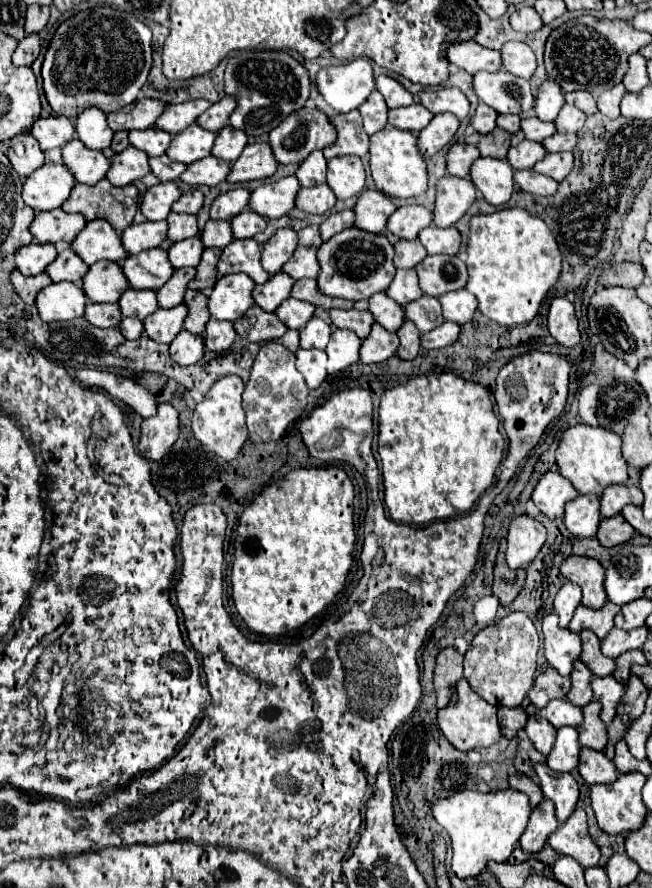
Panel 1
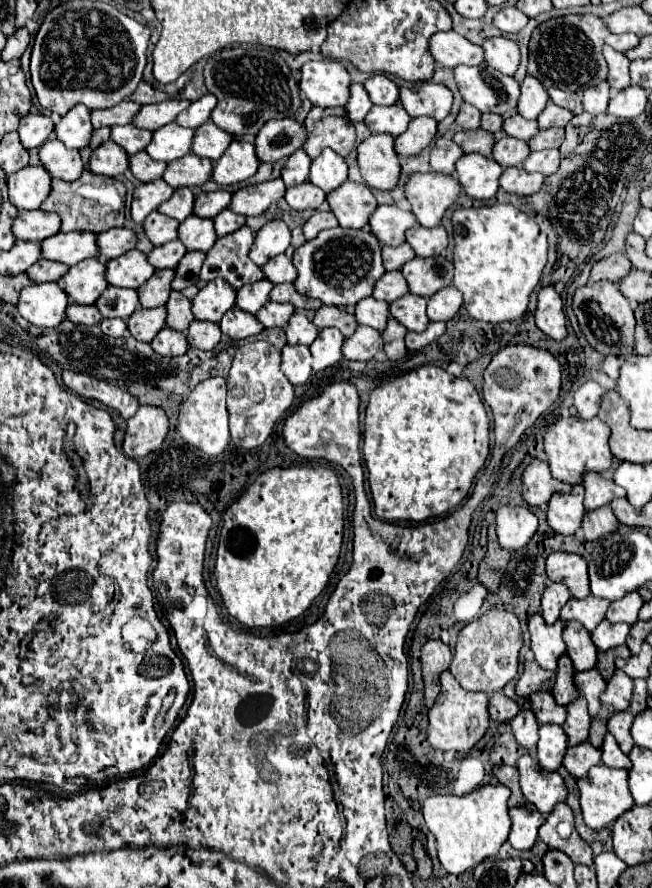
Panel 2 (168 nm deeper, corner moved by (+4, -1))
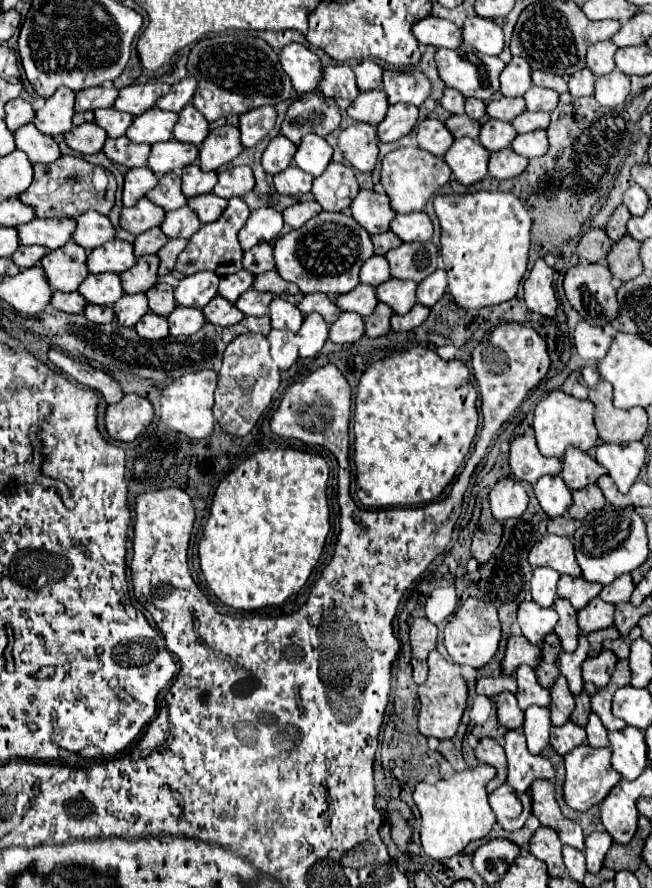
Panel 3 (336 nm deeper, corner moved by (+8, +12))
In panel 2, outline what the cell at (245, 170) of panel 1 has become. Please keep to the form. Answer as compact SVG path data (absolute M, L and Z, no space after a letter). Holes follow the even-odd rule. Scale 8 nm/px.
M232 141L224 155L214 163L212 181L218 185L230 185L252 177L260 161L256 159L256 149L246 141Z

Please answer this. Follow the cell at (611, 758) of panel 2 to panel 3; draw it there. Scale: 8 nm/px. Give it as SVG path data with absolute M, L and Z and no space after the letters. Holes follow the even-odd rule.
M594 712L588 718L586 732L588 732L588 744L592 748L606 748L608 746L608 732L606 732L604 724L598 720L598 716Z

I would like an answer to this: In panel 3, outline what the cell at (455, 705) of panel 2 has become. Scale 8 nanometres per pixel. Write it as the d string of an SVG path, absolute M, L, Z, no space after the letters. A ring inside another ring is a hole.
M438 650L430 652L428 656L428 680L418 688L420 696L420 714L418 714L418 730L428 738L454 738L462 720L462 714L466 710L466 700L468 700L468 686L466 680L462 678L460 666L454 662L444 660Z

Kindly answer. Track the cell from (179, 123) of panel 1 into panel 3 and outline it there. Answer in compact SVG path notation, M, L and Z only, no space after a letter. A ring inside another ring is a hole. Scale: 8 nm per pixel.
M164 82L126 86L120 90L120 96L118 96L114 108L122 110L122 112L130 112L134 116L140 116L142 112L156 106L156 100L162 98L166 92L170 92L170 84L164 84Z

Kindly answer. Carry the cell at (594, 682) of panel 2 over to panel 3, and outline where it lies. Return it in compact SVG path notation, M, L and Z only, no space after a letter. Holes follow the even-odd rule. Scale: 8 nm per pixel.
M580 634L580 644L578 644L578 650L574 654L566 654L562 652L558 656L558 668L560 672L566 676L568 680L568 686L570 686L570 692L576 696L582 692L584 688L584 680L582 680L582 662L588 658L588 650L590 650L590 644L586 640L584 634Z

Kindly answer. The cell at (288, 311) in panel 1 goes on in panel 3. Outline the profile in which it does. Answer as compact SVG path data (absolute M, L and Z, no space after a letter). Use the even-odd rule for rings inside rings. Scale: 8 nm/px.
M248 290L248 292L244 292L244 294L236 300L236 306L238 306L238 310L244 312L246 316L264 316L264 314L268 314L268 308L270 308L272 298L274 298L272 292Z

